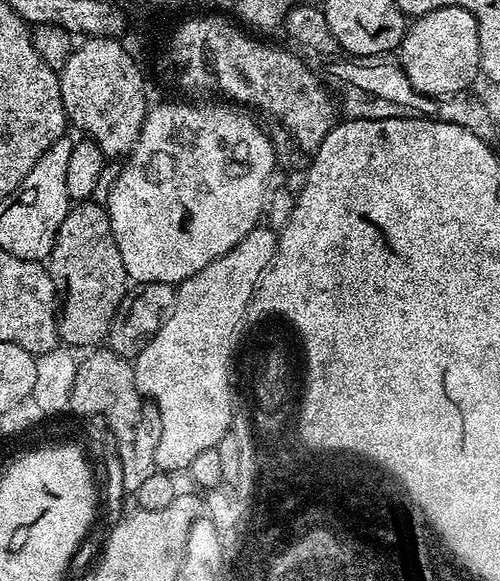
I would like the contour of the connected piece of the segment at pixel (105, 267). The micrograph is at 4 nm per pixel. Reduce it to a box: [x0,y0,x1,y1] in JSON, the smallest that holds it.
[46,202,130,349]

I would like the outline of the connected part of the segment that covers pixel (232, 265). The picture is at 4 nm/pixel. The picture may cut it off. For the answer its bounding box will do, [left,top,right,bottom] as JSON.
[135,227,277,474]

